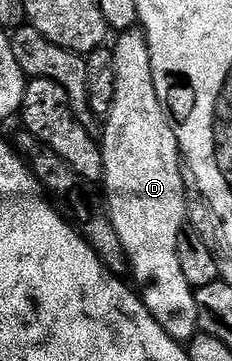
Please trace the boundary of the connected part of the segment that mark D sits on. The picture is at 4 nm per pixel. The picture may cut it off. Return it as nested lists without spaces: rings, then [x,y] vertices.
[[[134,28],[120,32],[116,37],[119,38],[116,39],[115,45],[113,44],[113,52],[115,54],[115,94],[113,95],[111,110],[108,111],[105,118],[105,124],[101,129],[101,144],[103,147],[103,179],[101,188],[103,188],[104,193],[102,193],[102,196],[105,198],[107,216],[111,218],[111,223],[117,233],[117,239],[123,248],[123,254],[127,257],[130,276],[135,276],[136,282],[134,281],[134,284],[137,286],[138,292],[142,296],[145,307],[151,312],[153,319],[157,319],[157,323],[161,323],[163,330],[166,331],[173,340],[180,343],[187,343],[190,342],[191,338],[194,337],[196,333],[200,332],[200,327],[195,294],[189,283],[189,279],[185,279],[184,273],[181,272],[181,259],[177,259],[177,239],[179,238],[179,232],[185,228],[185,218],[189,213],[189,204],[187,205],[186,199],[183,198],[183,173],[185,177],[185,169],[181,164],[179,140],[175,134],[174,124],[169,120],[168,114],[163,108],[163,104],[157,99],[157,91],[153,87],[153,71],[151,70],[149,43],[147,42],[146,36],[144,36],[138,28]]]

